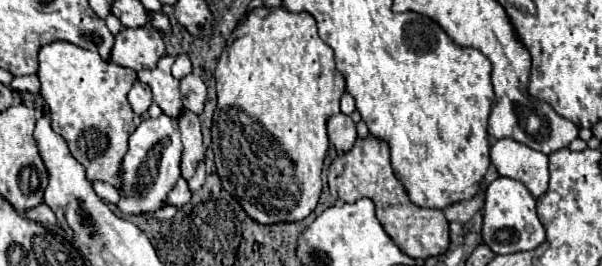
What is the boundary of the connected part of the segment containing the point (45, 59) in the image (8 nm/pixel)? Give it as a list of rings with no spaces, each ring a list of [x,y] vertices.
[[[52,42],[48,46],[42,46],[42,50],[40,50],[38,76],[42,82],[40,96],[44,98],[46,106],[50,108],[52,130],[56,134],[62,134],[62,138],[68,142],[72,156],[86,168],[88,180],[90,182],[102,180],[102,182],[108,182],[108,184],[120,188],[120,164],[126,154],[128,136],[142,122],[140,116],[136,116],[130,110],[130,102],[128,102],[128,92],[130,92],[132,84],[136,82],[136,72],[130,68],[122,68],[114,62],[104,62],[100,58],[100,54],[84,50],[72,42]]]

